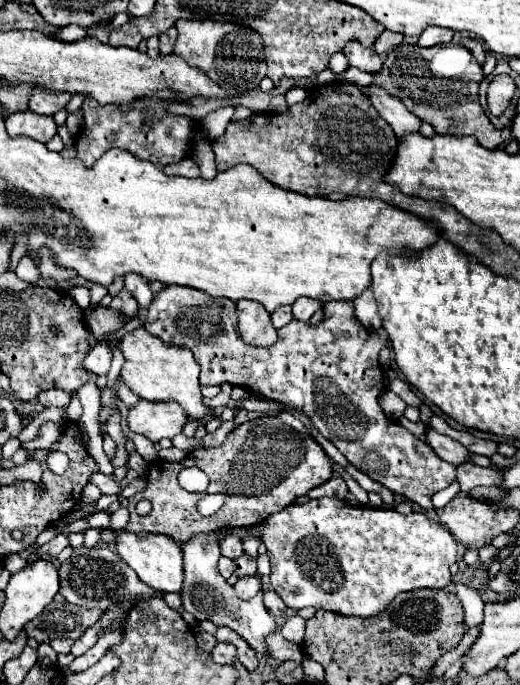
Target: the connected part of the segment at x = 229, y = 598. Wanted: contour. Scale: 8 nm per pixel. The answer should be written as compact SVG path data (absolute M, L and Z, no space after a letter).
M214 533L206 535L196 535L182 547L184 553L184 589L182 589L182 607L196 617L196 621L212 621L216 625L226 625L240 633L242 639L248 641L248 645L258 651L268 655L266 645L264 645L264 635L272 633L276 627L274 617L266 611L262 597L254 597L250 601L238 599L234 595L234 587L222 579L218 573L218 559L220 559L220 547L218 541L214 539Z

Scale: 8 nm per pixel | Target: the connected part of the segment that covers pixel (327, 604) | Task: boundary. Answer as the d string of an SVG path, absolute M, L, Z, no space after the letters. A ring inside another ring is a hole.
M336 497L312 499L306 505L290 505L262 523L262 541L272 563L270 583L286 607L314 607L340 615L378 615L390 599L402 591L444 589L452 583L450 565L456 563L456 541L446 527L424 513L400 515L396 509L352 507Z

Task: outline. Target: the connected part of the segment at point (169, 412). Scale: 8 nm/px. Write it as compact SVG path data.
M140 399L128 413L128 427L148 437L152 443L158 443L162 437L178 435L184 423L186 413L178 403L152 403Z

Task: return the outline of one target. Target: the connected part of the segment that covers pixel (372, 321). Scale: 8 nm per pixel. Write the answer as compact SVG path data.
M364 289L364 293L360 297L356 297L354 301L354 313L358 317L358 321L368 329L368 331L378 331L380 325L380 315L378 315L378 307L376 307L376 299L372 295L370 289Z

